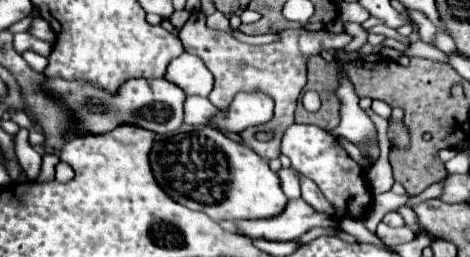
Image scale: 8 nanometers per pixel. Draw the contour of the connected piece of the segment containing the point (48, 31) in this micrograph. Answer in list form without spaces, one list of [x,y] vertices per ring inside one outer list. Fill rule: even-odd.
[[[36,17],[33,19],[30,30],[28,34],[40,38],[40,40],[48,40],[48,42],[54,42],[54,32],[52,28],[43,18]]]

